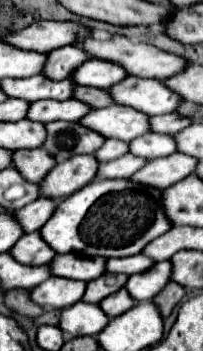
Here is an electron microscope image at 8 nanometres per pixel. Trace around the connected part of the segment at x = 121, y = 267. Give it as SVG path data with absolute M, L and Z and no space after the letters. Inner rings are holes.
M138 253L138 257L108 259L106 261L106 273L124 273L130 277L130 275L136 275L136 273L150 269L152 265L154 265L154 261L150 261L148 257L142 257L142 253Z

